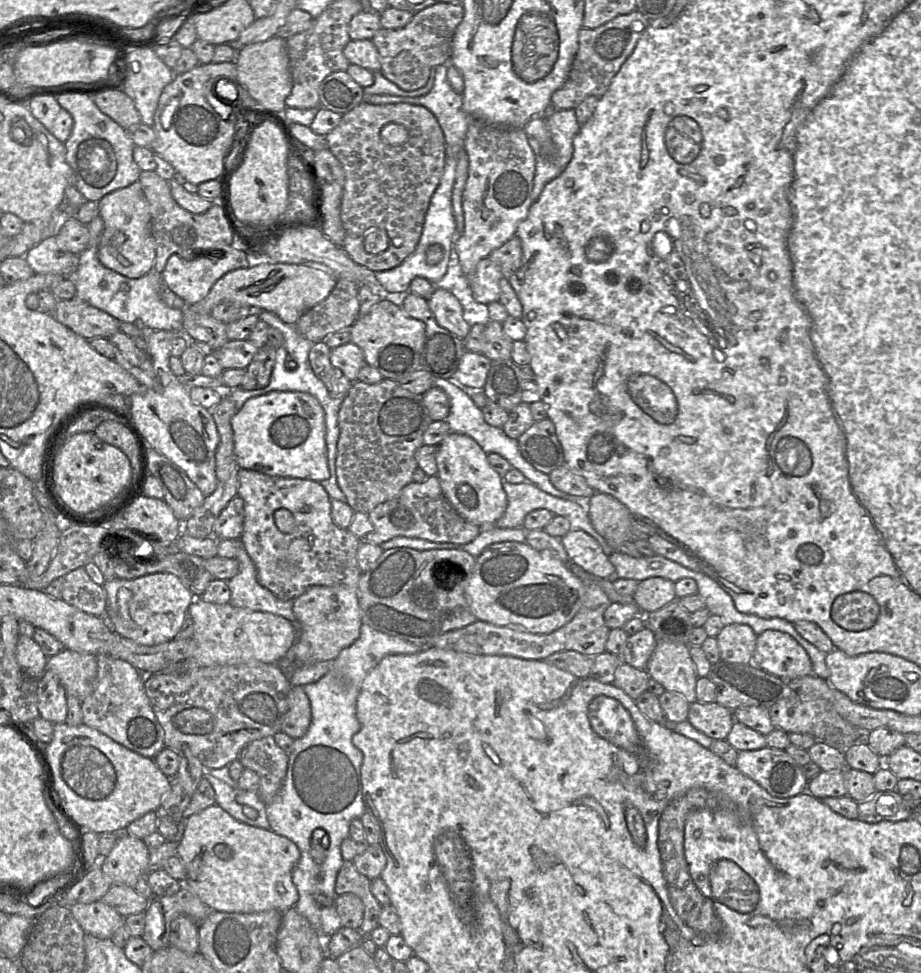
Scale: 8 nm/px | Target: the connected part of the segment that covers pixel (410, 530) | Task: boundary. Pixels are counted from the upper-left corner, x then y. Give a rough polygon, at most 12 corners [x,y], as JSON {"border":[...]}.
{"border":[[437,476],[409,483],[368,517],[376,545],[401,536],[467,544],[481,526]]}

